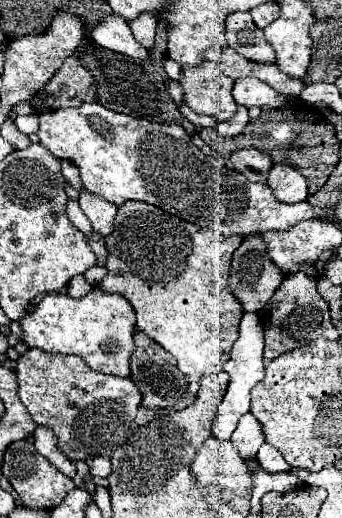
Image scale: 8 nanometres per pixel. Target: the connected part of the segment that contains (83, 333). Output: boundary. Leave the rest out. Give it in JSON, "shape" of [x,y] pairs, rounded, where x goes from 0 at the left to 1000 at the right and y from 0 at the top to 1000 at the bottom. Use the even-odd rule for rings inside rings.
{"shape":[[[275,556],[246,575],[211,575],[187,564],[146,564],[111,583],[94,606],[76,606],[58,618],[58,625],[70,637],[70,656],[88,672],[234,687],[275,718],[357,730],[380,722],[398,598],[363,571],[304,568],[292,556]]]}

